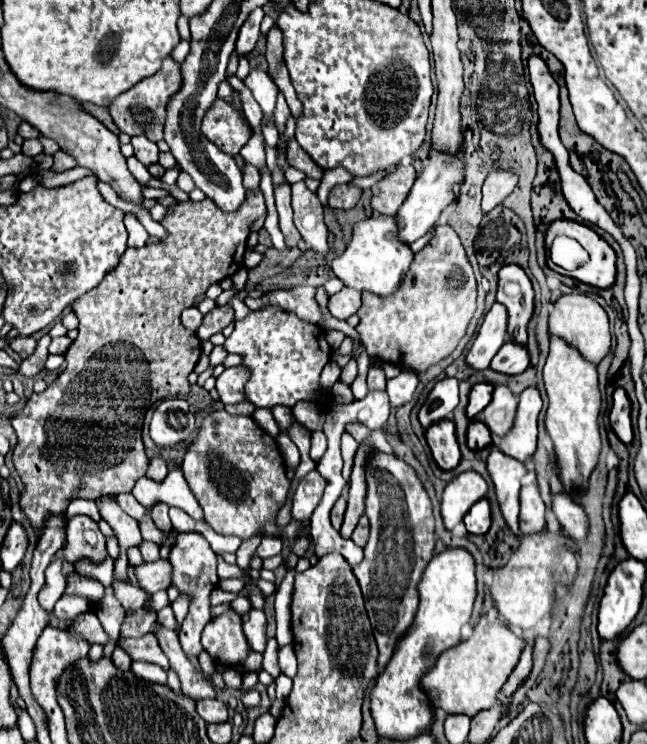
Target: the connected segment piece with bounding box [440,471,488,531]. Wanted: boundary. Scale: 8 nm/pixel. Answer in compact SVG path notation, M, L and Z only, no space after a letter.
M466 471L458 475L454 481L450 481L442 493L440 503L444 527L452 531L464 519L468 509L486 495L486 491L488 491L486 481L474 471Z

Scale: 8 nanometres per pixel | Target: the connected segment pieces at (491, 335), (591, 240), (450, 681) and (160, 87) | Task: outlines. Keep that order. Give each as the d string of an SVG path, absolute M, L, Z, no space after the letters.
M494 303L488 309L488 313L484 315L478 335L466 355L466 363L476 371L486 369L490 365L490 361L494 359L494 355L498 353L498 349L506 341L508 341L506 311L504 311L504 307L500 307L500 303Z
M558 219L546 227L544 241L548 247L556 235L574 237L590 253L590 259L586 263L578 265L574 271L566 271L568 277L594 285L598 289L606 289L616 281L616 253L602 237L596 235L596 231L576 221Z
M482 617L474 627L472 637L444 651L428 671L428 675L420 679L420 685L434 709L444 709L448 715L474 717L480 711L496 705L496 695L516 667L522 645L524 639L516 637L510 627L504 627L504 623L500 623L500 619L488 621L486 617Z
M166 57L160 71L152 77L140 81L132 91L126 91L124 95L118 95L110 103L110 115L118 129L130 137L134 135L146 135L150 141L158 143L164 137L164 121L166 121L166 107L172 95L176 95L182 87L182 75L180 75L180 63L176 63L172 57Z

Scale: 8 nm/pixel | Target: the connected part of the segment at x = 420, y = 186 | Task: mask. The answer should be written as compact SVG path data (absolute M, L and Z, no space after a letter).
M432 153L422 175L414 181L410 195L402 203L402 207L396 213L396 227L398 227L398 239L406 245L414 243L418 237L426 235L432 225L438 221L440 213L454 201L454 191L460 189L464 179L464 163L462 157L444 157L442 153Z

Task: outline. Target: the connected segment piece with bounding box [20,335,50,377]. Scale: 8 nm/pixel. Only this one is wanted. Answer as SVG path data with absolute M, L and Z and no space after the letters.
M50 335L40 337L34 353L20 361L20 373L24 377L34 377L44 369L44 363L46 363L46 357L48 357L48 345L50 345Z

